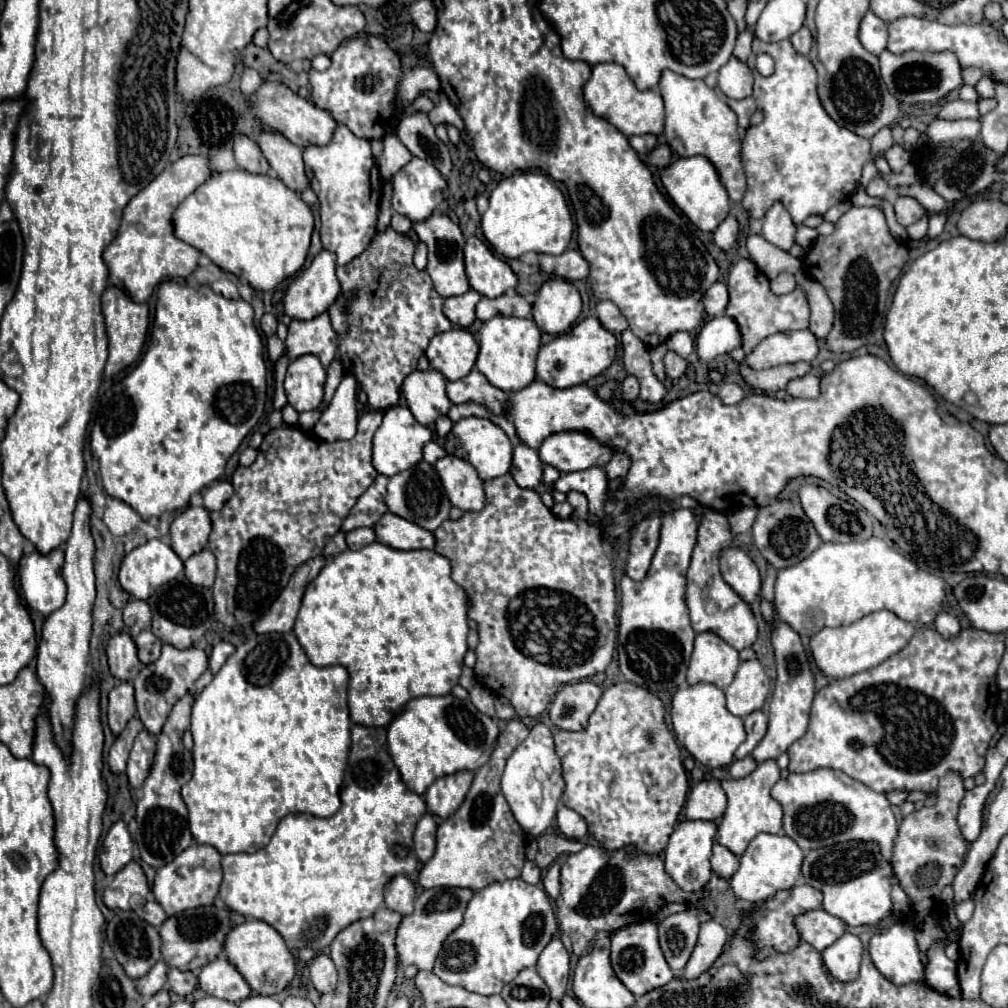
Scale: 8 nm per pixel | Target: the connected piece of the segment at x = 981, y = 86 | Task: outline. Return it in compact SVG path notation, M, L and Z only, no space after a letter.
M983 76L977 84L975 84L975 90L983 96L983 98L991 98L991 96L995 96L995 88L993 88L993 78L991 76Z

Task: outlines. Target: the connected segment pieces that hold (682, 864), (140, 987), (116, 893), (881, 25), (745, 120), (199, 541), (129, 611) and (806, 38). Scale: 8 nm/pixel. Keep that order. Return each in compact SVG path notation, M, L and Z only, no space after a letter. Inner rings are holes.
M683 820L675 832L669 838L669 844L665 848L665 872L673 878L673 882L683 890L683 892L699 892L701 888L707 886L711 878L711 846L715 838L717 826L715 822L689 822Z
M159 960L155 966L153 966L153 970L149 970L149 974L145 976L145 978L139 978L135 984L137 984L137 992L141 994L141 996L145 996L145 998L149 998L149 996L153 996L153 994L157 994L157 992L161 992L161 988L165 986L165 982L167 982L167 964L163 962L163 960Z
M129 862L115 874L111 884L107 886L107 892L103 892L103 902L107 908L133 910L141 916L147 892L149 886L141 866L137 862Z
M871 10L861 20L859 40L873 54L879 54L887 46L887 24L881 18L877 18Z
M725 98L725 102L727 102L727 106L737 114L739 126L741 126L741 128L747 128L751 114L757 110L755 100L753 100L753 98L743 98L741 102L733 102L731 98Z
M189 506L171 524L171 546L181 560L187 560L207 546L209 534L209 512L203 506Z
M131 598L123 610L123 622L129 634L135 638L143 630L151 630L151 610L149 604L137 598Z
M803 26L797 34L793 34L793 36L791 36L791 44L793 44L793 48L795 48L799 54L807 56L809 50L811 50L811 44L813 44L813 38L811 38L809 28Z

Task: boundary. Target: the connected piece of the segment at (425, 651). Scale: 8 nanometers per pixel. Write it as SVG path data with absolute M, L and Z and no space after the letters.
M373 542L361 550L345 550L341 552L337 558L329 560L323 570L319 572L319 576L307 586L301 608L299 608L299 616L295 620L295 628L293 628L297 640L301 642L307 658L315 664L315 666L333 666L333 664L341 664L347 668L349 672L349 712L351 712L351 720L355 724L363 724L363 726L387 726L399 712L403 712L405 704L411 698L419 698L419 696L437 696L437 694L449 694L453 690L453 686L459 682L461 676L461 668L463 668L463 656L467 652L467 634L469 634L469 626L467 626L467 594L465 590L451 578L451 562L433 552L433 550L393 550L381 542Z

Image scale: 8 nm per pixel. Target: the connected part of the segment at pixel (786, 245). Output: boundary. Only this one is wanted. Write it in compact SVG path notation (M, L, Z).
M775 202L763 218L763 238L781 250L789 250L795 242L795 232L797 226L793 224L789 212L781 206L781 202Z

